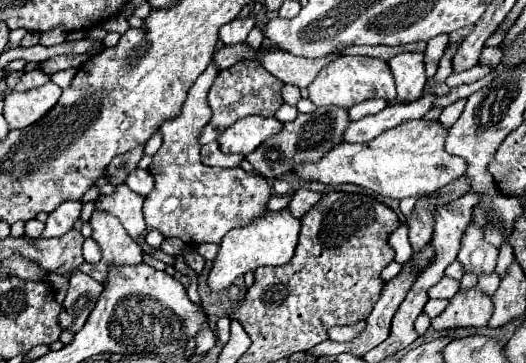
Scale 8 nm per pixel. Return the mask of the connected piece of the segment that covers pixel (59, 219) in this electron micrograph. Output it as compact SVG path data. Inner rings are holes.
M64 202L64 204L60 204L54 212L50 212L42 238L62 236L68 230L72 230L74 224L80 220L80 210L82 210L82 202Z

